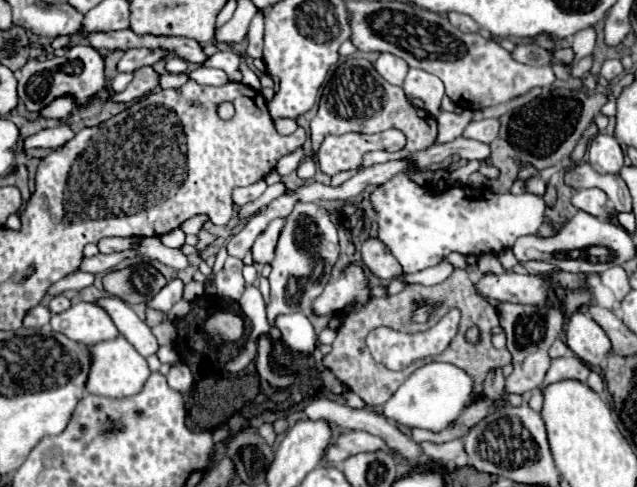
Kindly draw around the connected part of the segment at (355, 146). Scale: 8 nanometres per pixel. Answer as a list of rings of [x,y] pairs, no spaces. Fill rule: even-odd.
[[[385,130],[379,134],[341,134],[327,136],[317,150],[317,160],[321,172],[335,176],[345,170],[361,168],[363,156],[371,150],[397,152],[405,146],[405,134],[401,130]]]

